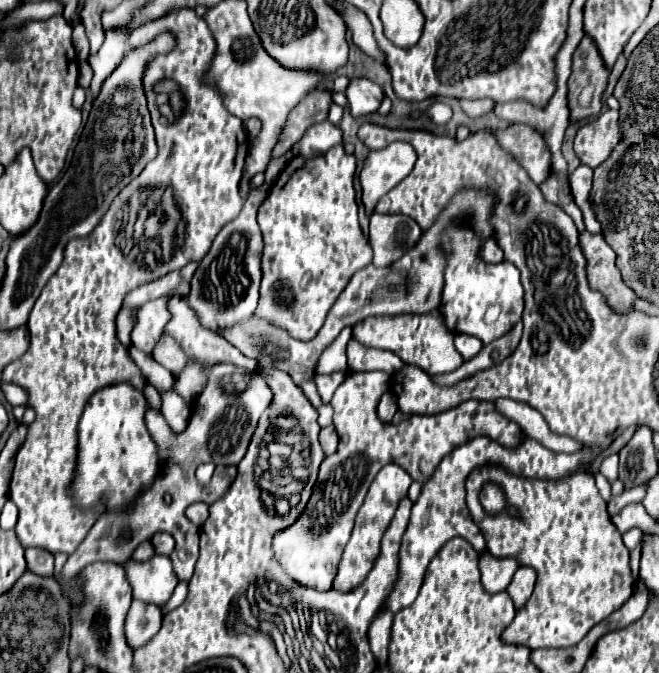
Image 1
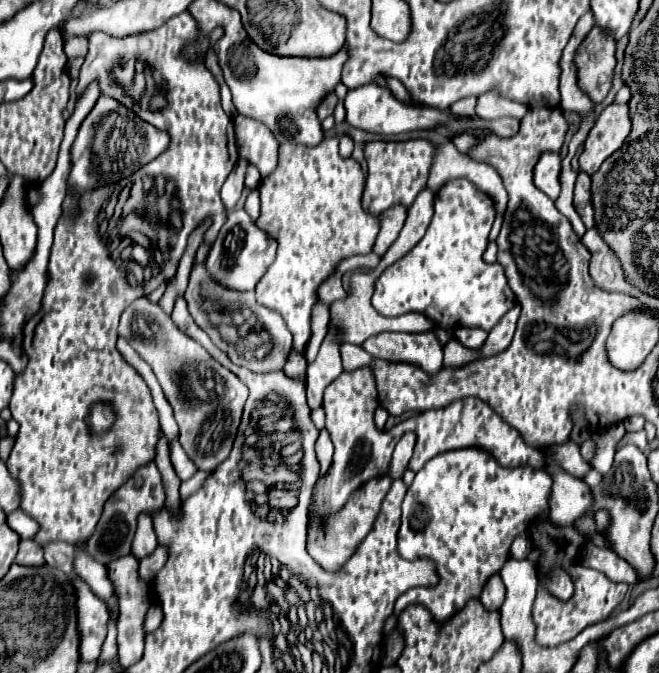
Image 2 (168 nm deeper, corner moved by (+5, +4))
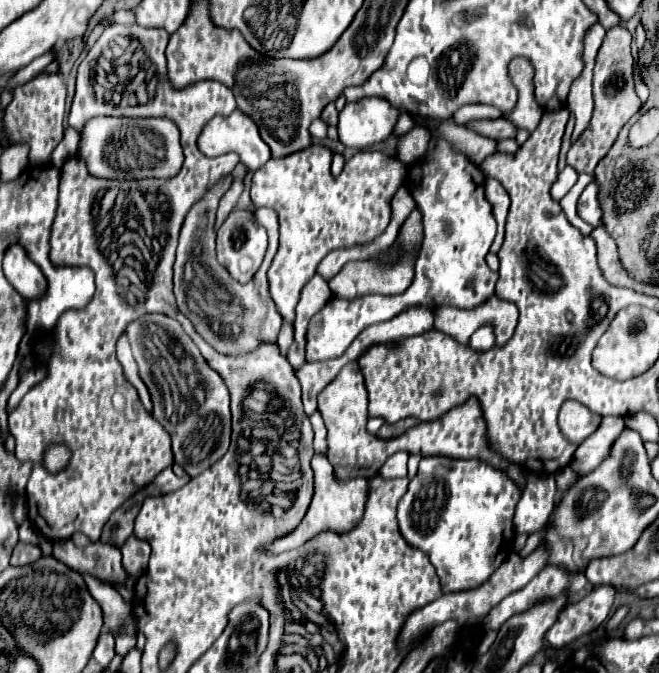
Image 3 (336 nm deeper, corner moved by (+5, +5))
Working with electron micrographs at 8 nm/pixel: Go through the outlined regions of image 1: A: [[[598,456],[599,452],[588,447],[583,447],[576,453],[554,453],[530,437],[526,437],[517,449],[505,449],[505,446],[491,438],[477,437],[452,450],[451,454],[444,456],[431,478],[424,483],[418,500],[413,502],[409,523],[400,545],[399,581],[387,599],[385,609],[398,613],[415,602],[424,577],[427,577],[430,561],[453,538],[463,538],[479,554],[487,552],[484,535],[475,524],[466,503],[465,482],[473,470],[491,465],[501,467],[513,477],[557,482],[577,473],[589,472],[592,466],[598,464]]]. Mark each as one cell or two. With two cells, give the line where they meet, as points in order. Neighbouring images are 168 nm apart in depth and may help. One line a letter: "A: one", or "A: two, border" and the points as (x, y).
A: one

